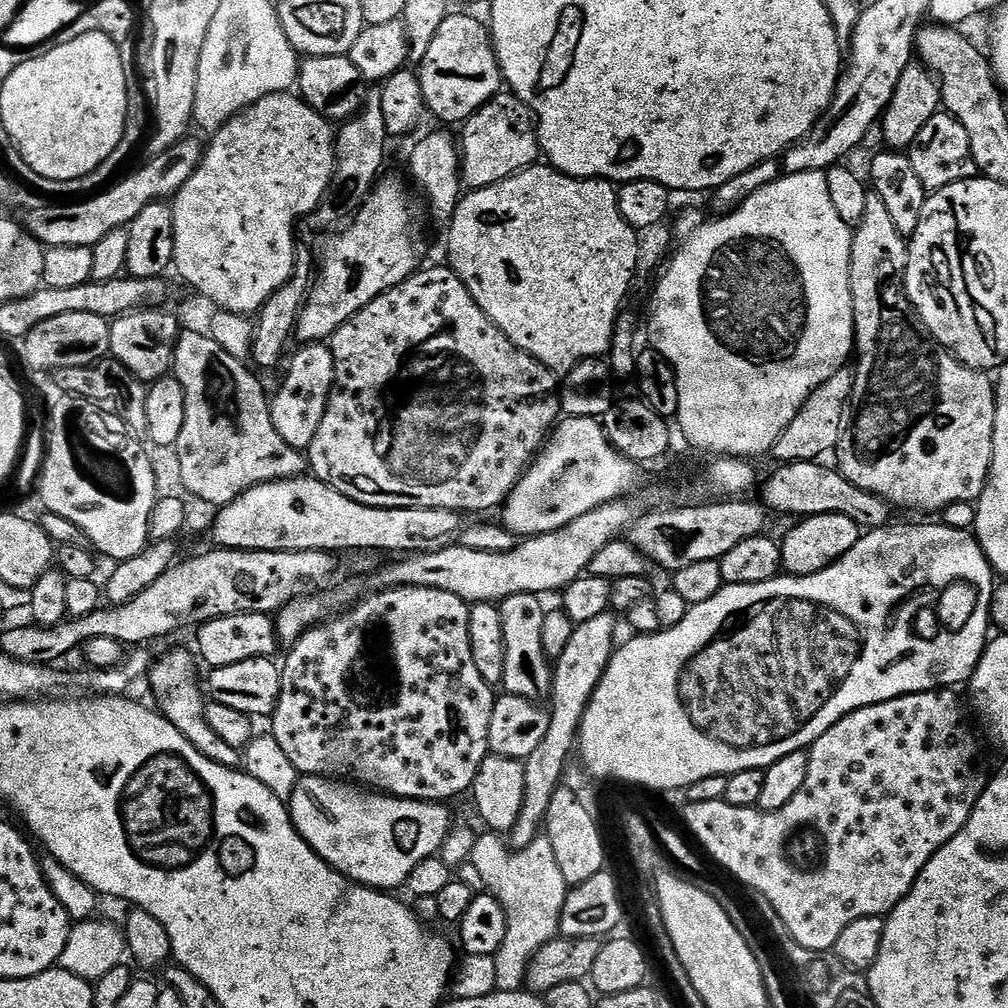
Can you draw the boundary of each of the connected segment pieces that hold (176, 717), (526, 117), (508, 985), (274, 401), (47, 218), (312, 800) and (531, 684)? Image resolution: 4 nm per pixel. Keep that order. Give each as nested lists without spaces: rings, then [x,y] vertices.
[[[172,648],[161,660],[159,657],[153,663],[146,680],[147,683],[152,683],[152,692],[156,695],[157,700],[155,703],[165,718],[180,731],[182,738],[186,742],[190,742],[190,746],[194,750],[198,750],[201,756],[205,756],[209,764],[217,764],[225,770],[239,769],[242,764],[241,749],[226,746],[226,742],[222,742],[222,738],[218,738],[218,734],[214,734],[214,730],[210,730],[210,722],[206,718],[208,709],[206,692],[201,681],[200,684],[196,681],[198,660],[193,653],[192,656],[184,648]]]
[[[501,94],[494,97],[489,104],[483,104],[469,120],[464,121],[462,131],[464,131],[464,141],[461,139],[458,144],[459,151],[462,153],[460,170],[463,183],[469,189],[485,188],[502,182],[524,168],[531,168],[541,159],[540,137],[532,111],[519,98],[511,94]]]
[[[539,834],[524,849],[513,850],[499,835],[477,835],[470,859],[470,867],[480,875],[487,895],[500,903],[506,916],[506,938],[497,950],[497,989],[518,992],[524,988],[524,974],[532,955],[546,942],[557,939],[560,910],[570,891],[562,870],[554,859],[550,838]]]
[[[308,342],[304,349],[292,360],[288,373],[284,376],[284,385],[271,397],[272,421],[274,430],[282,434],[291,448],[306,450],[313,441],[314,434],[322,422],[322,414],[326,412],[328,396],[332,392],[334,376],[334,358],[332,349],[324,342]]]
[[[192,139],[180,140],[174,146],[170,146],[170,150],[145,159],[145,164],[137,172],[130,173],[113,188],[108,188],[89,200],[80,200],[77,204],[48,204],[45,208],[30,209],[28,217],[22,220],[23,227],[48,248],[86,246],[93,249],[111,231],[127,229],[128,225],[134,222],[134,218],[138,218],[138,214],[146,210],[146,206],[175,197],[200,164],[202,144]]]
[[[301,775],[297,779],[291,798],[286,802],[286,808],[290,813],[291,827],[296,829],[296,834],[301,836],[305,844],[310,845],[334,870],[338,870],[345,878],[352,880],[356,884],[364,884],[368,888],[378,888],[381,890],[396,890],[392,888],[398,887],[399,884],[400,887],[407,885],[410,878],[410,870],[414,870],[414,866],[418,866],[418,862],[435,856],[441,851],[444,840],[449,834],[449,829],[454,824],[454,820],[448,817],[448,812],[444,809],[447,807],[443,803],[430,800],[401,800],[394,796],[381,794],[375,790],[365,790],[363,787],[357,786],[352,782],[345,782],[326,776]]]
[[[514,594],[499,601],[502,614],[502,638],[506,646],[506,670],[503,691],[510,696],[521,696],[527,700],[544,702],[551,697],[553,665],[542,646],[542,622],[546,605],[537,594]]]

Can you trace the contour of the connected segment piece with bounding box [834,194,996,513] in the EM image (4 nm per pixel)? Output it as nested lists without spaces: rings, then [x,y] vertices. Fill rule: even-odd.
[[[869,194],[866,198],[866,210],[864,216],[860,219],[859,224],[855,225],[852,234],[852,257],[850,258],[850,290],[852,291],[852,305],[854,306],[854,371],[852,374],[852,393],[848,398],[848,406],[844,410],[844,425],[840,427],[840,437],[838,438],[838,446],[834,453],[835,467],[840,473],[848,479],[854,486],[858,486],[862,490],[866,490],[870,494],[874,494],[878,498],[882,498],[887,504],[892,505],[893,509],[900,510],[900,508],[909,508],[912,512],[936,512],[949,507],[952,503],[966,503],[975,502],[979,500],[982,490],[988,481],[990,474],[990,462],[994,454],[994,418],[996,417],[996,389],[994,387],[994,380],[987,371],[971,368],[966,366],[962,361],[955,360],[952,353],[941,348],[935,340],[932,339],[927,328],[920,323],[920,318],[912,308],[912,303],[908,301],[908,295],[904,293],[904,271],[908,265],[908,240],[902,234],[898,234],[898,229],[894,227],[894,221],[890,218],[890,214],[886,214],[886,206],[882,203],[882,198],[878,198],[875,194]]]

